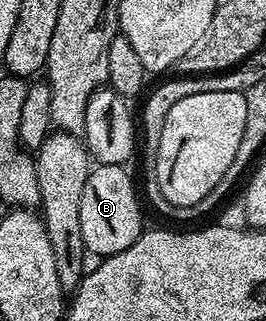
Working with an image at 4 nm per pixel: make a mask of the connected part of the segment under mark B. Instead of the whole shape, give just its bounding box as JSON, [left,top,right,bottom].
[80,164,144,258]

